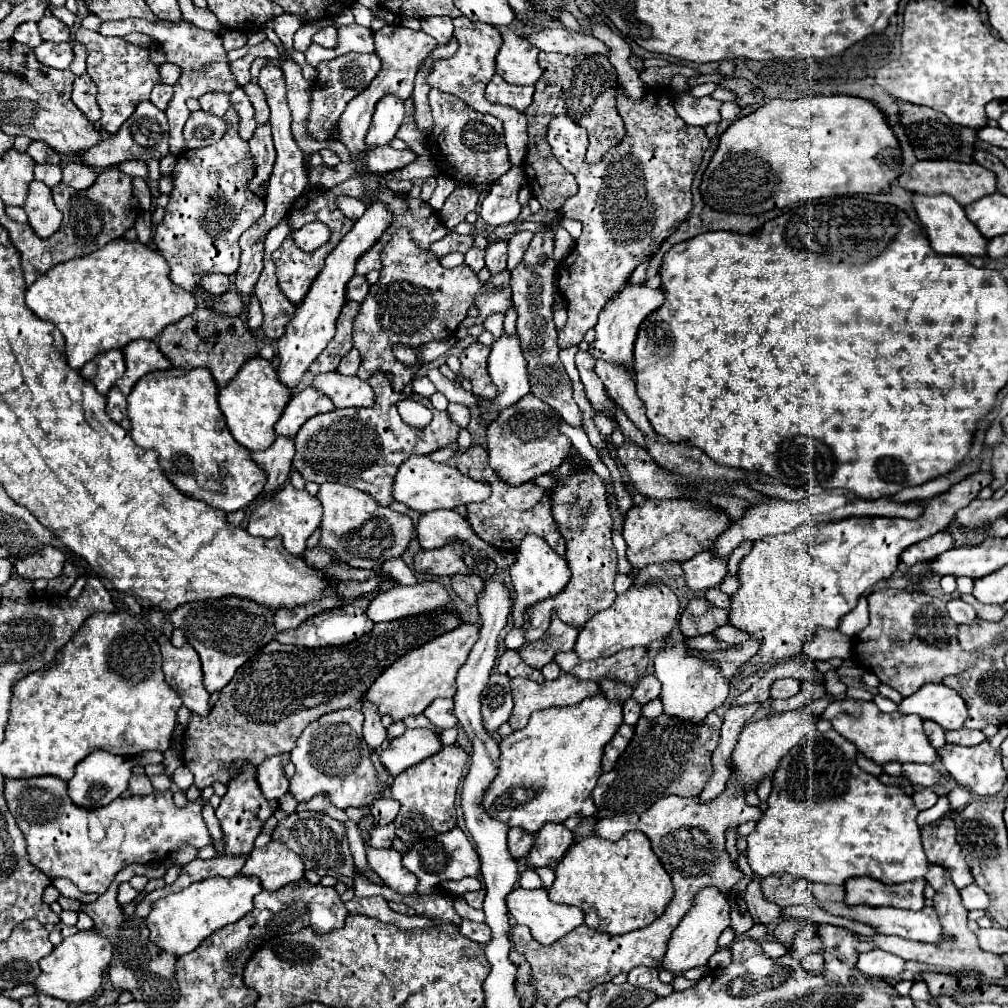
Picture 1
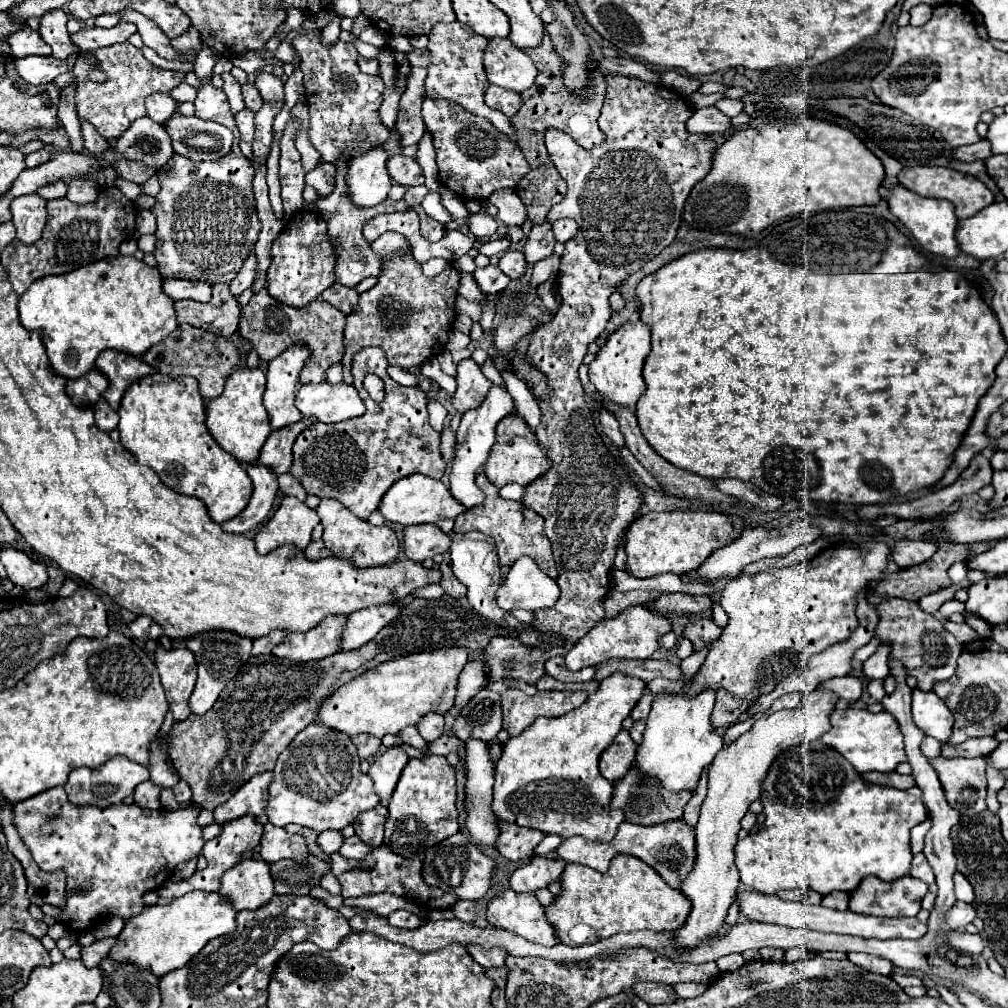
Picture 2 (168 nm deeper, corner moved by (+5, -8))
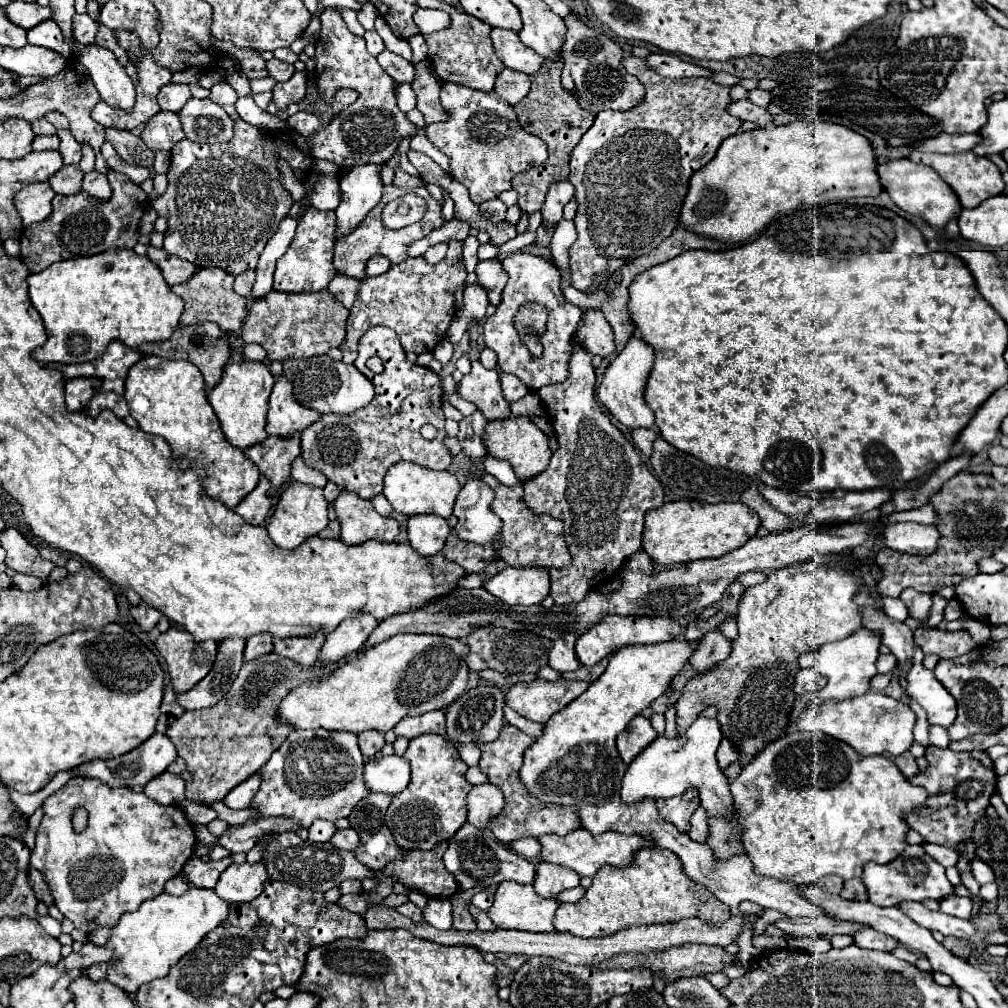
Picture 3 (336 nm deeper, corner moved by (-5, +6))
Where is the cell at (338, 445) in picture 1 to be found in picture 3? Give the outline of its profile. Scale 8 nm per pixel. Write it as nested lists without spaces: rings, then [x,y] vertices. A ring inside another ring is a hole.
[[[371,327],[359,339],[359,357],[353,363],[373,385],[375,399],[351,413],[351,415],[321,415],[315,425],[309,425],[301,435],[303,461],[321,471],[329,481],[341,485],[347,491],[355,491],[363,499],[373,499],[383,489],[383,477],[389,467],[399,461],[411,461],[427,469],[443,471],[451,463],[451,453],[443,445],[445,417],[441,411],[441,379],[429,367],[409,363],[405,351],[395,337],[395,331],[387,327]],[[377,355],[383,359],[385,371],[375,375],[365,367],[365,361]],[[431,423],[437,429],[437,437],[427,441],[421,437],[421,425]]]

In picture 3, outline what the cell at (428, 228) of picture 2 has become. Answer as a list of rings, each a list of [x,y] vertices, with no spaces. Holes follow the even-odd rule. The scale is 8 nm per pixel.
[[[389,185],[385,187],[383,191],[383,197],[379,201],[379,205],[375,205],[375,209],[371,209],[371,213],[365,217],[365,221],[347,237],[343,239],[337,239],[335,243],[335,255],[333,255],[333,267],[339,275],[345,275],[345,277],[353,277],[353,279],[363,279],[365,275],[365,263],[373,257],[373,255],[385,255],[389,257],[391,263],[399,263],[399,261],[405,261],[407,259],[407,247],[417,241],[417,239],[423,239],[427,233],[431,233],[433,229],[439,229],[439,225],[443,225],[443,219],[441,219],[441,205],[431,197],[426,187],[420,186],[413,190],[418,196],[425,199],[427,203],[427,209],[423,218],[415,224],[406,226],[402,229],[387,229],[381,221],[381,211],[383,207],[393,201],[395,197],[399,195],[405,195],[407,189],[399,189],[395,185]]]

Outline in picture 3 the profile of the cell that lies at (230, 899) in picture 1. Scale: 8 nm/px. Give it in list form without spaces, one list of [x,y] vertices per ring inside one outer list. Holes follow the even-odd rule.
[[[191,887],[181,897],[161,893],[159,897],[147,899],[137,911],[123,913],[119,923],[109,933],[105,947],[113,949],[113,959],[107,965],[107,981],[121,987],[129,995],[143,983],[165,977],[183,955],[193,951],[209,931],[227,919],[227,913],[229,903],[215,897],[213,889]]]

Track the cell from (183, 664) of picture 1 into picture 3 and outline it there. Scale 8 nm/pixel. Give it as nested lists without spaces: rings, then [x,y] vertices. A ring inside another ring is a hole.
[[[171,627],[155,639],[155,647],[167,663],[175,693],[189,691],[211,671],[217,645],[217,641],[197,643],[187,631],[177,627]]]

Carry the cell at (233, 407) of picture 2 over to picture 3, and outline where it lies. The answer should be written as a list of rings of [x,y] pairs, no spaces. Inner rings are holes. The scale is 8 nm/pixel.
[[[239,361],[239,363],[227,363],[223,369],[221,381],[207,393],[207,401],[211,403],[215,415],[221,421],[221,429],[227,437],[227,441],[237,449],[247,449],[251,445],[261,443],[267,423],[267,401],[273,389],[273,375],[265,363],[257,361]]]

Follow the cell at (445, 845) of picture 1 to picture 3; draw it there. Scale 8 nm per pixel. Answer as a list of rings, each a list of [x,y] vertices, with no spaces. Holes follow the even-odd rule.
[[[465,823],[449,841],[449,849],[443,855],[445,867],[455,875],[461,889],[471,889],[475,885],[499,885],[501,881],[515,879],[517,883],[535,881],[535,863],[529,863],[521,855],[513,853],[505,843],[499,843],[489,831],[479,831],[473,825]]]

